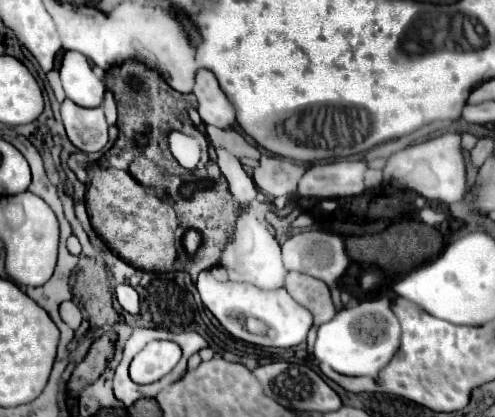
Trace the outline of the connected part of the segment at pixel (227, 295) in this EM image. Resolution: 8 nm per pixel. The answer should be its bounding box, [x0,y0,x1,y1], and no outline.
[198,271,312,347]

